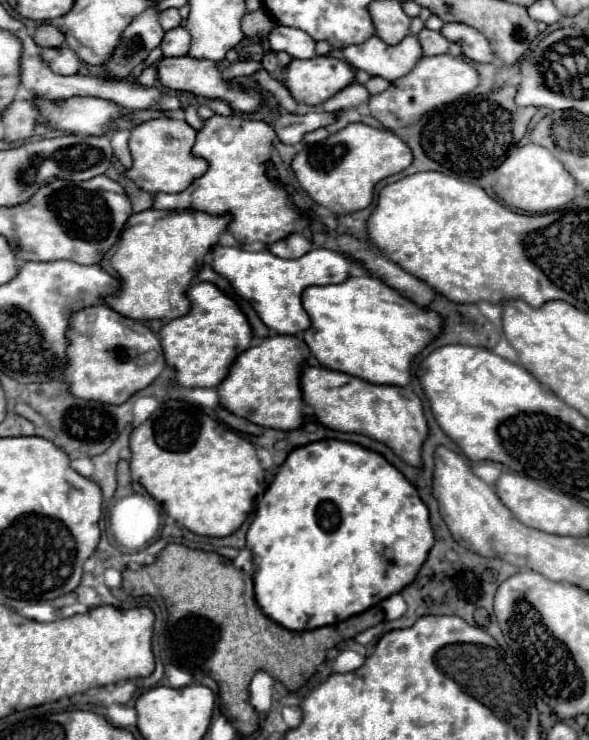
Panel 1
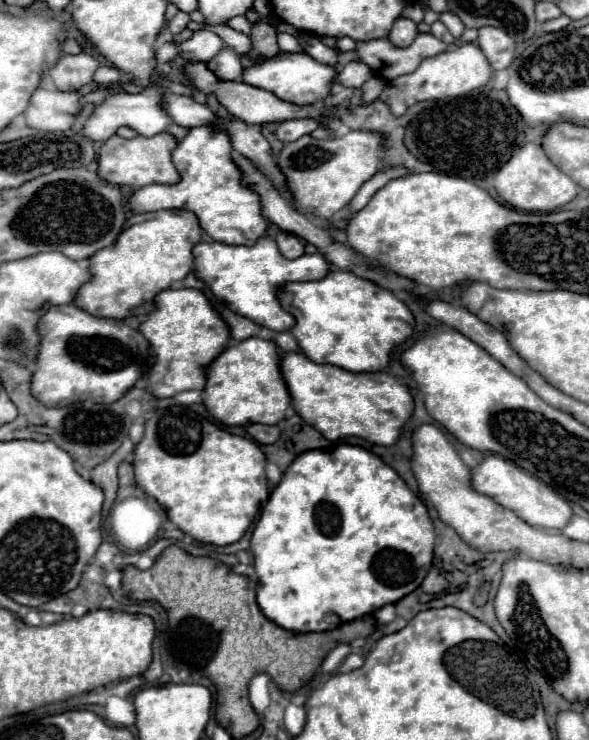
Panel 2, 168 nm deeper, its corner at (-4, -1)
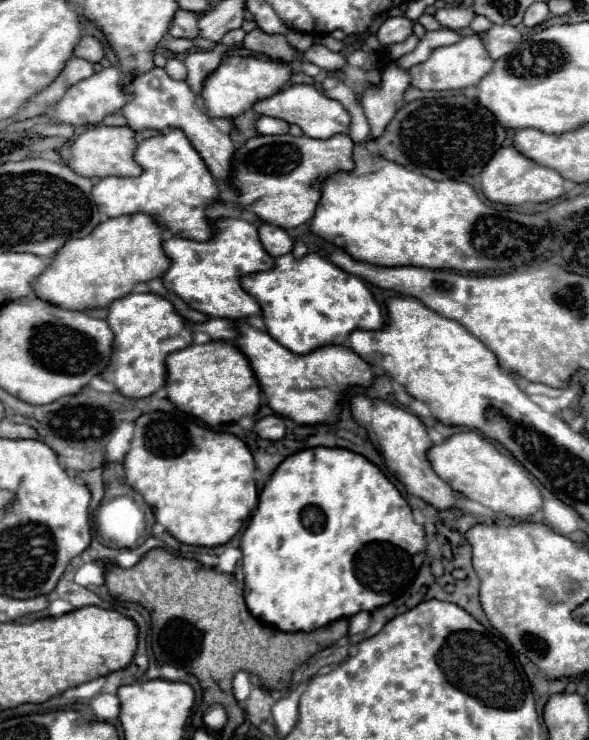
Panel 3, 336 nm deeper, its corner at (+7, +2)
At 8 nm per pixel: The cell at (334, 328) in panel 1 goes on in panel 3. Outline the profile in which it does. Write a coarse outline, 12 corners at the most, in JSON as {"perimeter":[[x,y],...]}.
{"perimeter":[[317,253],[241,277],[299,355],[381,329],[367,285]]}

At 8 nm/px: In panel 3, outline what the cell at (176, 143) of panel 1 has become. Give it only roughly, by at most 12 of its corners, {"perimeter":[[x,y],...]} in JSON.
{"perimeter":[[87,125],[57,153],[81,177],[137,177],[131,127]]}

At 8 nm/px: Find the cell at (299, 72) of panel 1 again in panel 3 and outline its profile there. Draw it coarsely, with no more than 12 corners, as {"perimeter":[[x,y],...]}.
{"perimeter":[[231,55],[201,87],[207,113],[235,119],[279,93],[291,65]]}

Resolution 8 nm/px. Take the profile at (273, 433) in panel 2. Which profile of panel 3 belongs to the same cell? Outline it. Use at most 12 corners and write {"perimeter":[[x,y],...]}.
{"perimeter":[[279,415],[263,417],[253,429],[263,439],[281,439],[285,423]]}

